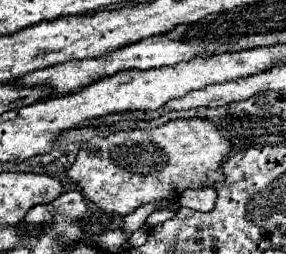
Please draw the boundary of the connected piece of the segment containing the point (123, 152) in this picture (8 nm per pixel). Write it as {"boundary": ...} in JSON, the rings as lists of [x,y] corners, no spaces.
{"boundary":[[[198,117],[176,119],[150,133],[128,129],[86,141],[74,165],[68,169],[68,175],[96,207],[106,213],[128,215],[144,203],[176,199],[184,189],[200,189],[208,183],[222,181],[220,165],[228,151],[230,143],[210,121]]]}

